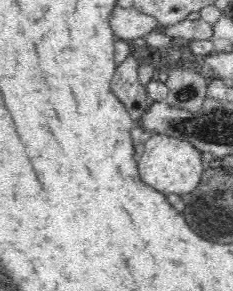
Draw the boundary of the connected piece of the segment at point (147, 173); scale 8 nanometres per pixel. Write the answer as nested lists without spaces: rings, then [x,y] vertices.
[[[152,131],[151,137],[143,143],[143,154],[138,160],[138,171],[145,183],[159,189],[161,193],[166,195],[176,193],[182,196],[193,191],[201,180],[204,171],[201,154],[202,152],[185,138]]]

